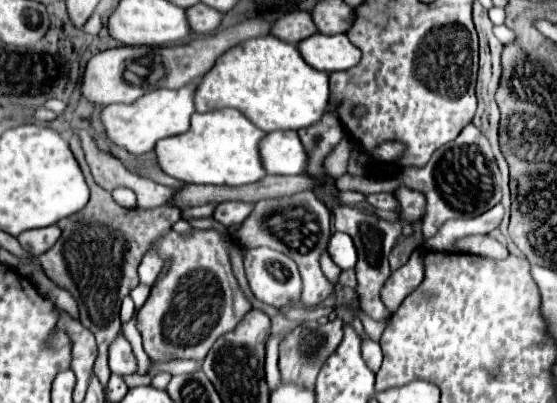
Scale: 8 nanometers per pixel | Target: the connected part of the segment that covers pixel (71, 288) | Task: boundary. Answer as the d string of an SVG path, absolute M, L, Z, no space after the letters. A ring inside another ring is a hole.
M70 136L68 144L90 188L90 202L78 214L72 214L70 218L62 218L62 222L58 222L58 226L62 228L62 236L58 238L54 248L38 256L38 262L44 268L46 276L60 288L66 288L78 302L80 322L94 334L100 348L100 354L94 364L94 374L98 376L100 384L106 386L110 378L108 348L122 326L120 304L124 296L130 294L130 290L140 282L138 264L142 256L150 250L154 242L166 236L166 224L168 232L172 230L172 224L180 218L180 210L166 204L158 208L132 208L132 210L118 206L112 200L112 194L94 182L82 154L80 140L76 136ZM92 244L94 244L94 260L92 260Z

